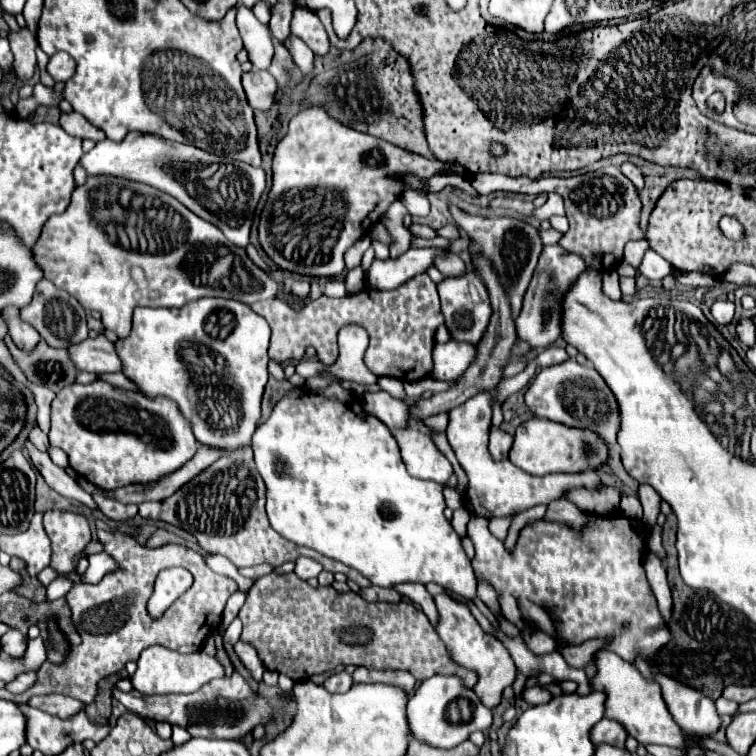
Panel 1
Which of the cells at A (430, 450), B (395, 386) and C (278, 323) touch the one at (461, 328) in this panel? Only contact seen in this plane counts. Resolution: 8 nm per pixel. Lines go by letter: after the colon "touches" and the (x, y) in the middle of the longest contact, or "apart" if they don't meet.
A: apart
B: apart
C: touches (440, 304)

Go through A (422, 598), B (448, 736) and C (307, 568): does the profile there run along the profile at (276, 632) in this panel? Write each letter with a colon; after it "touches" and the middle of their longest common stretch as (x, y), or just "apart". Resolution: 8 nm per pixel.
A: touches (421, 609)
B: touches (449, 675)
C: touches (299, 576)

